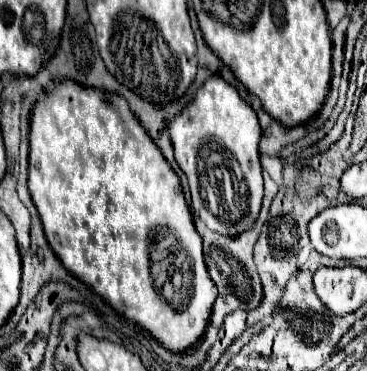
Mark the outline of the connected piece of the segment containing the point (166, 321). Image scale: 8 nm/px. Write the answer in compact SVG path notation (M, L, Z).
M59 82L55 84L53 90L45 92L31 116L31 154L29 154L29 190L31 198L37 206L37 212L43 222L43 230L47 236L49 246L61 260L61 264L75 274L81 282L91 286L101 298L105 298L117 312L121 312L125 318L135 320L139 326L143 326L157 342L161 342L169 352L183 354L191 348L195 348L209 324L211 308L217 298L217 288L211 282L211 276L207 272L205 260L203 260L203 250L201 250L201 236L195 230L191 210L187 206L187 200L183 196L183 190L179 186L177 174L171 170L169 162L163 158L161 150L147 138L147 132L139 126L139 120L131 114L127 100L119 98L117 94L103 94L99 90L87 90L83 86L75 86L75 82Z

